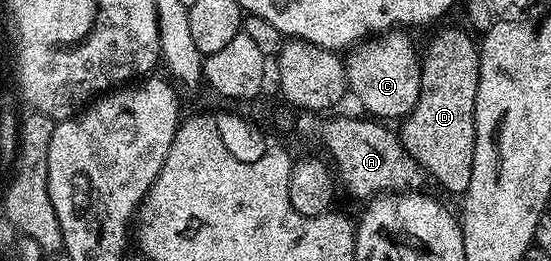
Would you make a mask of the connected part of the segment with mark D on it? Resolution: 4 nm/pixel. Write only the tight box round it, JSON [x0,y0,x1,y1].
[400,28,479,194]

